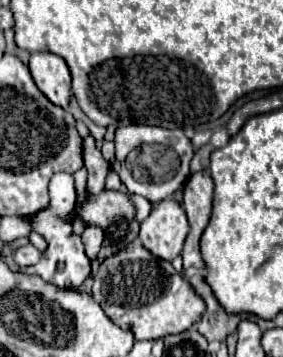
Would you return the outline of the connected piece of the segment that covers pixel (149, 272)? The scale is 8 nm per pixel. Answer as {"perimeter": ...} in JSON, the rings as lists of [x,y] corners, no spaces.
{"perimeter":[[[139,240],[121,246],[105,258],[93,276],[93,300],[117,326],[133,332],[135,340],[157,340],[191,328],[205,310],[205,302],[173,270],[171,262],[155,258]]]}

